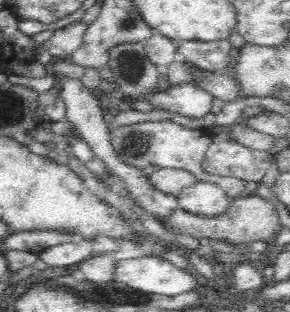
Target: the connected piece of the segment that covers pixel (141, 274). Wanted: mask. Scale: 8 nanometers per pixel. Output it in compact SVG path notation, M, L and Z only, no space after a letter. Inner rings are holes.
M159 254L116 262L112 280L139 292L177 296L197 286L196 275L180 270Z

